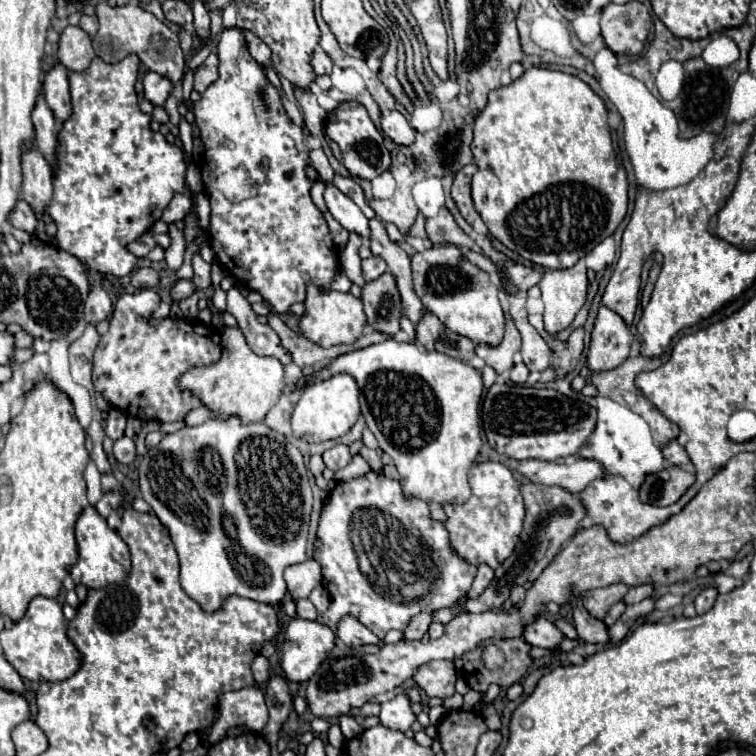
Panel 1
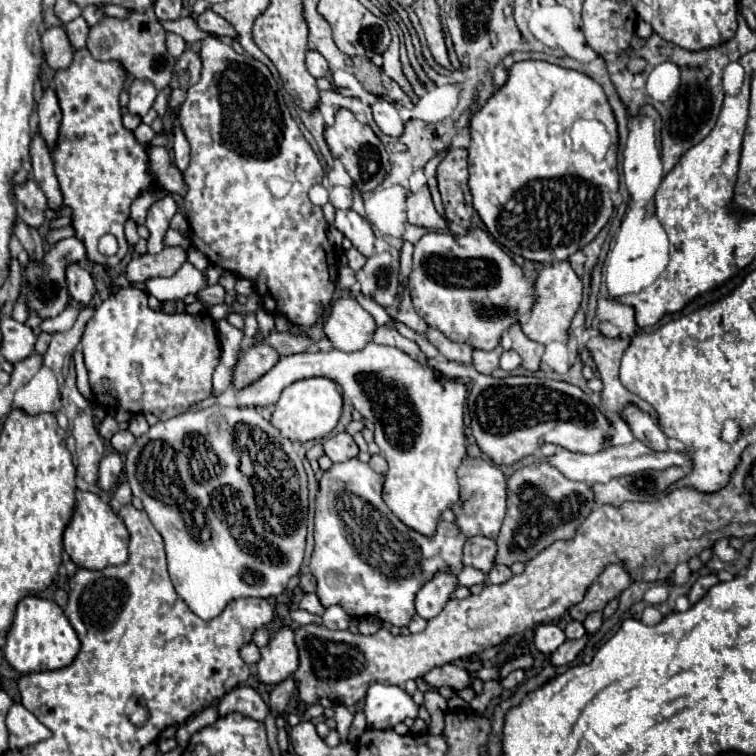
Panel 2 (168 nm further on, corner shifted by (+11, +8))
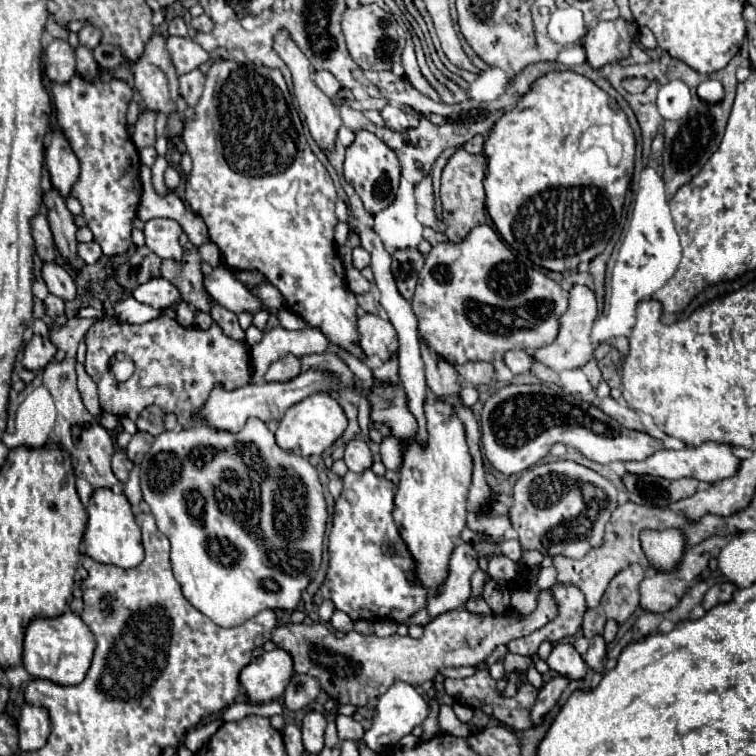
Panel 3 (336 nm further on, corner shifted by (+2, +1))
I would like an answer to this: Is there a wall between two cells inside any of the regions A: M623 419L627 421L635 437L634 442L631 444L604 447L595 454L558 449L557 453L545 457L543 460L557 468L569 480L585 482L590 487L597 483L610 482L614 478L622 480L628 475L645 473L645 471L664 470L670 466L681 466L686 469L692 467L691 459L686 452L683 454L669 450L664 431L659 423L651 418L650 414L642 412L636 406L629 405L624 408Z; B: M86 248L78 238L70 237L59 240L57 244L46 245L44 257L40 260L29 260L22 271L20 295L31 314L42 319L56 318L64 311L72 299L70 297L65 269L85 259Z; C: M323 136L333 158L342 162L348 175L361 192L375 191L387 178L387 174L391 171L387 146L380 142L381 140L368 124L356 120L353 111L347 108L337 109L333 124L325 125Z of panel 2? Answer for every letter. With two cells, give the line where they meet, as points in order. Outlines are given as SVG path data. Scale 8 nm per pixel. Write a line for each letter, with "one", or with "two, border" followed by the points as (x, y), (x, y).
A: two, border (635, 439), (639, 439), (657, 451), (668, 449)
B: one
C: one

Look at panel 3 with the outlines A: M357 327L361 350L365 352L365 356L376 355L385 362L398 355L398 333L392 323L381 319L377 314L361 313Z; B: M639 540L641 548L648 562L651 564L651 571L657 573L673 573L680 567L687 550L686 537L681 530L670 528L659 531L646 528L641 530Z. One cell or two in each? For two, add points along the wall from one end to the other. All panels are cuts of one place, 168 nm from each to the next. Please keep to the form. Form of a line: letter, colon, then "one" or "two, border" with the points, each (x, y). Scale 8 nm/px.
A: one
B: one

